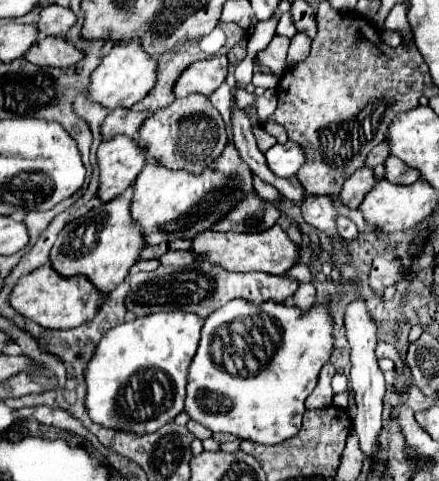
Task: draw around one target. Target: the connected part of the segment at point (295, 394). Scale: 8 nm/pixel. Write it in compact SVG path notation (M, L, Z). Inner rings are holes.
M231 299L219 311L205 319L201 345L187 375L187 399L185 411L191 419L199 421L207 429L233 433L239 439L257 441L263 445L281 443L301 429L301 417L305 413L305 399L315 389L319 371L329 363L335 349L333 317L329 301L317 301L309 311L287 303L261 303L251 305L247 299ZM251 317L261 323L261 333L253 333L255 345L261 345L261 369L253 377L229 375L219 369L211 357L213 335L219 327L233 321Z

